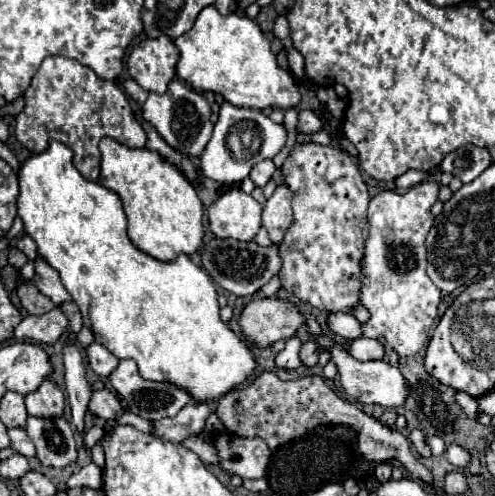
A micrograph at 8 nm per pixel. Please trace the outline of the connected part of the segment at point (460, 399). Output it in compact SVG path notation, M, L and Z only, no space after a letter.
M457 392L457 394L455 394L455 400L457 400L457 404L461 406L461 410L463 410L469 418L477 418L479 404L477 404L475 398L471 398L471 396L465 394L465 392Z

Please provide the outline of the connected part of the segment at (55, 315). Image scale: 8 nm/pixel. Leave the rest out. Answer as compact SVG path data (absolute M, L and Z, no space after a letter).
M59 308L43 316L25 316L15 328L15 338L37 344L55 344L59 336L67 330L67 324L69 322Z

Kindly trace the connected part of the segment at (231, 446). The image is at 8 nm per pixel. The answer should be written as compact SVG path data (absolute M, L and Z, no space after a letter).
M235 434L215 436L221 468L241 478L263 478L271 450L261 438L239 438Z

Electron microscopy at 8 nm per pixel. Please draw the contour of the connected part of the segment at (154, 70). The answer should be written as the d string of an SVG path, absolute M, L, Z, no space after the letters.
M147 38L137 42L129 52L127 70L141 88L145 88L147 92L163 94L163 90L167 90L167 84L175 76L177 60L179 52L173 46L171 38Z

